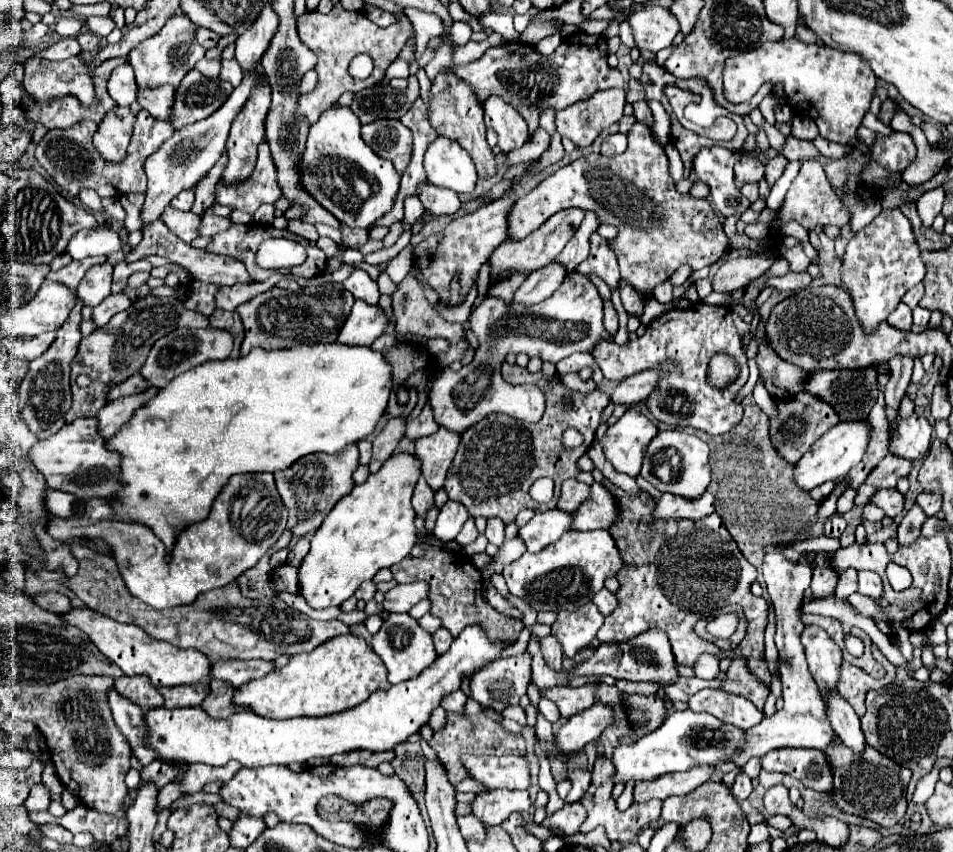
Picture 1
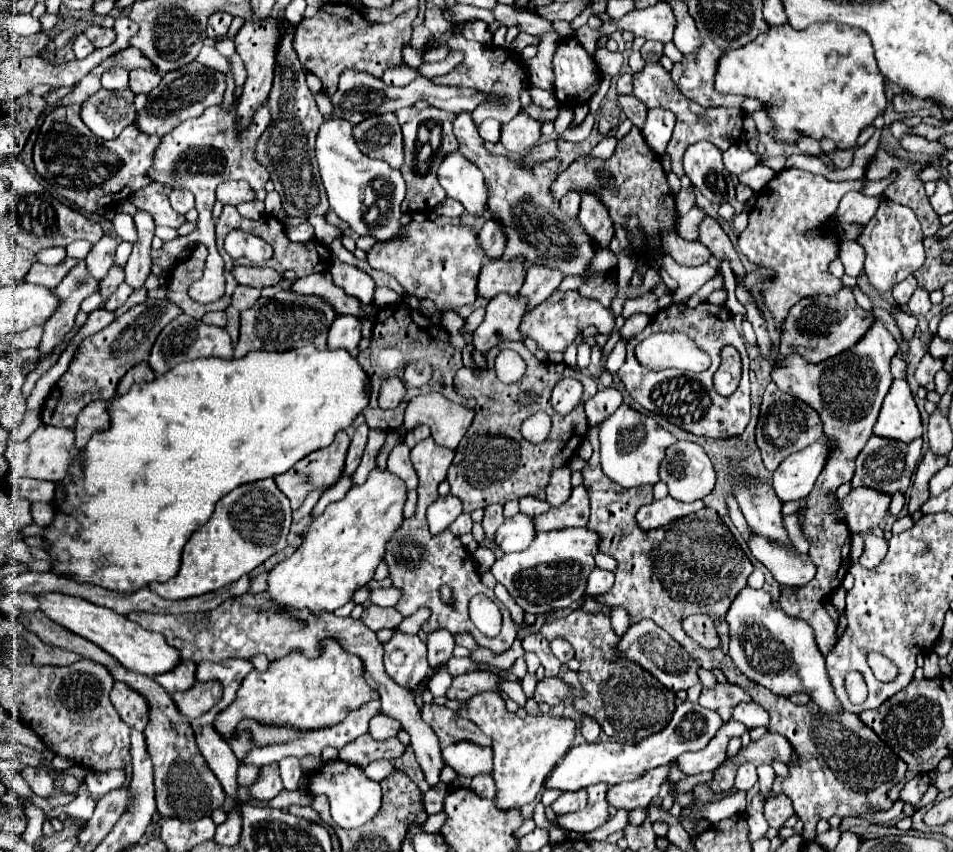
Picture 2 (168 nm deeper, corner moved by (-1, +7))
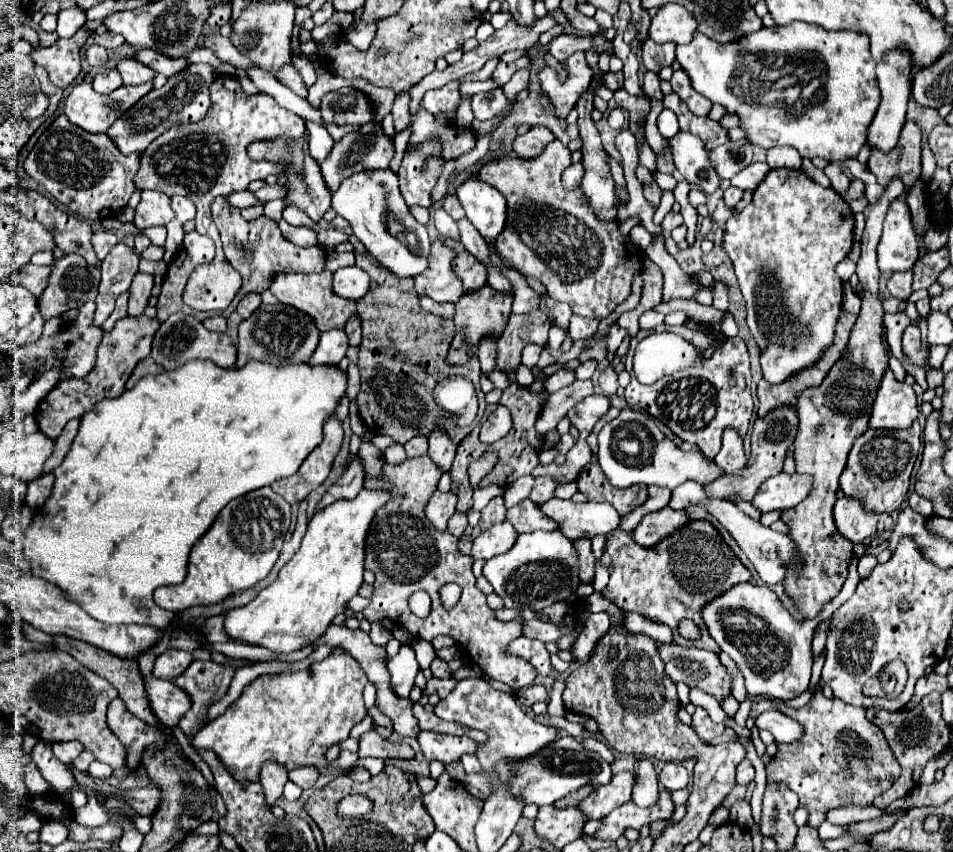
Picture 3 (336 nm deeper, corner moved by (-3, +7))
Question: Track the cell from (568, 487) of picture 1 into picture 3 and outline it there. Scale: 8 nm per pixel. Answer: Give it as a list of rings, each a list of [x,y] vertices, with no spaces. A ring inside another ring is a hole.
[[[537,477],[535,487],[533,487],[533,491],[531,491],[529,499],[531,499],[533,503],[545,503],[545,501],[549,501],[549,499],[553,497],[553,493],[555,493],[555,489],[557,489],[557,487],[559,487],[559,485],[555,485],[555,483],[553,483],[553,479]]]

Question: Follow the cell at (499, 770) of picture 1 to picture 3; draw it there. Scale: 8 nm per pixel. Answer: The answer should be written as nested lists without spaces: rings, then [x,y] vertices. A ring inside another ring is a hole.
[[[421,731],[417,737],[421,751],[427,761],[443,761],[443,763],[453,763],[459,761],[461,755],[473,755],[477,751],[477,743],[469,737],[451,737],[451,735],[441,735],[433,731]]]

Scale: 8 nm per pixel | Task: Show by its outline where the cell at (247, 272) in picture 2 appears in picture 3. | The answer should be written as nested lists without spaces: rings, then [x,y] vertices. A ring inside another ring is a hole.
[[[321,271],[315,275],[301,275],[301,273],[285,273],[285,275],[273,275],[273,283],[269,285],[271,293],[285,305],[293,305],[299,311],[305,311],[311,315],[319,327],[319,331],[345,327],[347,319],[357,313],[357,305],[353,299],[343,299],[337,293],[333,293],[333,273]]]

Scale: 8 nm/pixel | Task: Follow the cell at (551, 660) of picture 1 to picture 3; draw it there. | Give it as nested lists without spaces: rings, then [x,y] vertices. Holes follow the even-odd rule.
[[[517,637],[513,643],[509,643],[507,651],[527,659],[537,669],[537,673],[543,677],[553,675],[553,671],[555,671],[551,665],[551,659],[549,659],[549,651],[543,641],[529,639],[529,637]]]

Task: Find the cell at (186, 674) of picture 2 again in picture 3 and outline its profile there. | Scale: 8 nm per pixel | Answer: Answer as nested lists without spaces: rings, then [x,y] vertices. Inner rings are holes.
[[[169,649],[155,659],[153,675],[159,679],[175,679],[175,675],[181,675],[191,665],[191,661],[193,661],[191,653]]]

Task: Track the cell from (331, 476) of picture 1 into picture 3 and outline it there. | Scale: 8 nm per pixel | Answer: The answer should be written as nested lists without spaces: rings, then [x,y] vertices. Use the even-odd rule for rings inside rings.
[[[337,417],[327,419],[323,433],[325,433],[325,437],[323,437],[321,445],[309,453],[309,459],[305,459],[305,463],[299,467],[299,471],[295,475],[275,481],[271,485],[271,489],[277,491],[281,497],[285,497],[287,503],[291,503],[291,505],[301,503],[331,473],[335,455],[339,453],[341,443],[343,443],[343,427],[341,427],[339,419]]]

